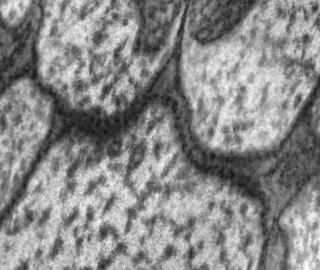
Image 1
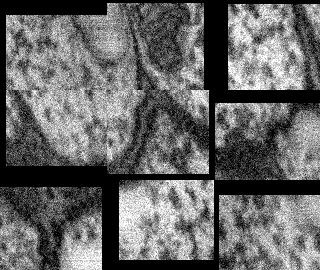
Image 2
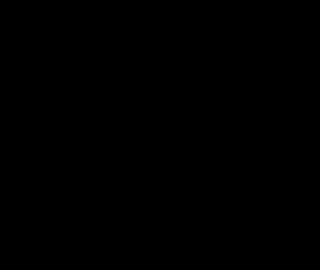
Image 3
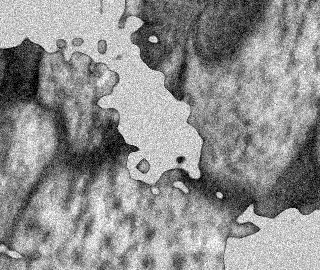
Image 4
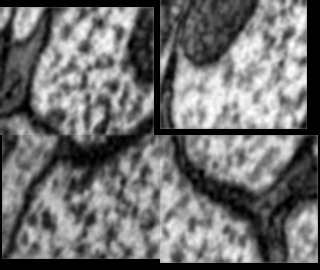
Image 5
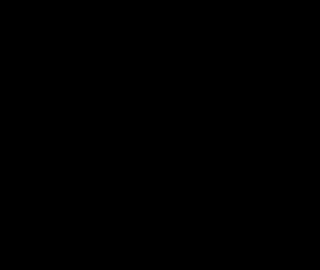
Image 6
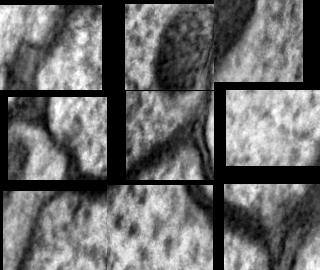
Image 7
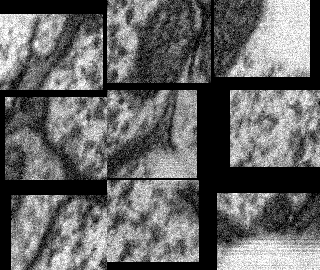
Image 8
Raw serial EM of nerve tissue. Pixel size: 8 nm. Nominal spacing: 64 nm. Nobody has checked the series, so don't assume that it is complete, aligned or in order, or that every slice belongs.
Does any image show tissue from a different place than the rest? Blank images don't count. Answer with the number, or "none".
none

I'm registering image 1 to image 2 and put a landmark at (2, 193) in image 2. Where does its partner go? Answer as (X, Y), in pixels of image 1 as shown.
(319, 178)

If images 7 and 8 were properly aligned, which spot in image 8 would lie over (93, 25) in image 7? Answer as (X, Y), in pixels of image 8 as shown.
(95, 34)

